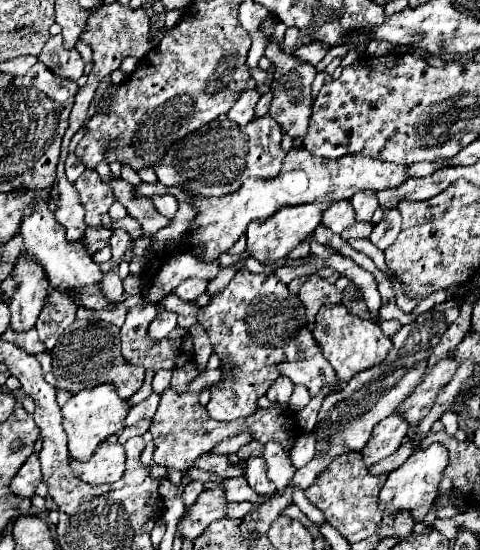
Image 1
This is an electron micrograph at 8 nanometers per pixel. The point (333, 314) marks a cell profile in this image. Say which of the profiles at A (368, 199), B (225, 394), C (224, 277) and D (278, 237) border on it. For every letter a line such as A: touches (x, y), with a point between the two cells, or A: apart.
A: apart
B: touches (316, 342)
C: apart
D: apart

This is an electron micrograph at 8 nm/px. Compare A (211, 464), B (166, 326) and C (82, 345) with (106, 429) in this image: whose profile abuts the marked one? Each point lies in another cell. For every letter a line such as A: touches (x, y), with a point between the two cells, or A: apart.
A: apart
B: apart
C: touches (102, 384)

